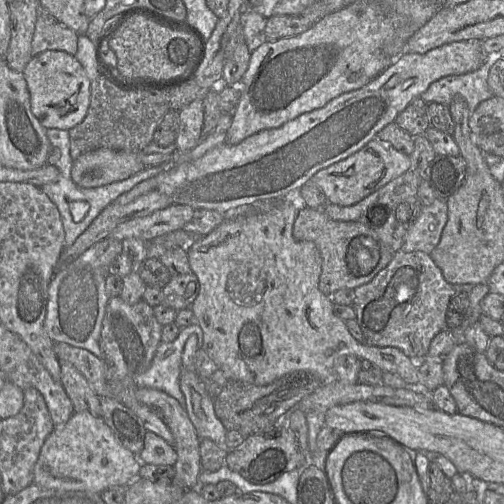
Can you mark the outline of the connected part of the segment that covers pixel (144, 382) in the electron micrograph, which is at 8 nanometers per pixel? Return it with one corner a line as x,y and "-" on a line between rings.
195,323
181,328
178,337
174,341
161,342
150,367
135,376
136,385
164,391
185,408
186,400
180,387
182,353
186,341
194,333
198,337
198,343
204,343
202,328

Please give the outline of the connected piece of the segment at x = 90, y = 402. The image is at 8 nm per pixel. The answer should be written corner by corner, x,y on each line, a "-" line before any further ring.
58,359
61,368
61,384
71,399
75,412
87,411
102,417
100,397
89,385
85,376
70,362

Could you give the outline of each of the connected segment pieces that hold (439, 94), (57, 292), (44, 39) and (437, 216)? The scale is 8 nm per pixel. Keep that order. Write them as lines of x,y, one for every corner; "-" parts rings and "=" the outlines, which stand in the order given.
488,54
486,62
479,69
445,76
433,82
420,97
426,103
437,102
449,106
455,96
461,96
470,112
473,112
481,102
494,96
488,85
488,76
495,61
496,54
=
96,245
75,260
59,265
48,288
48,304
44,328
53,342
63,342
83,348
104,359
99,341
102,323
109,301
106,290
108,270
98,259
=
39,11
31,43
32,55
46,50
61,50
75,55
78,49
78,34
57,21
53,16
=
437,198
432,204
422,206
418,217
408,229
400,250
422,251
430,255
441,239
447,220
446,199

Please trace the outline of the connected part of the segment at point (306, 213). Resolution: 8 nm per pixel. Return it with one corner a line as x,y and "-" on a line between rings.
301,204
294,221
293,236
299,241
312,241
317,246
322,258
319,289
329,297
340,289
355,289
370,282
379,271
388,265
395,254
371,228
364,224
353,221
336,221
329,218
322,209
310,208

